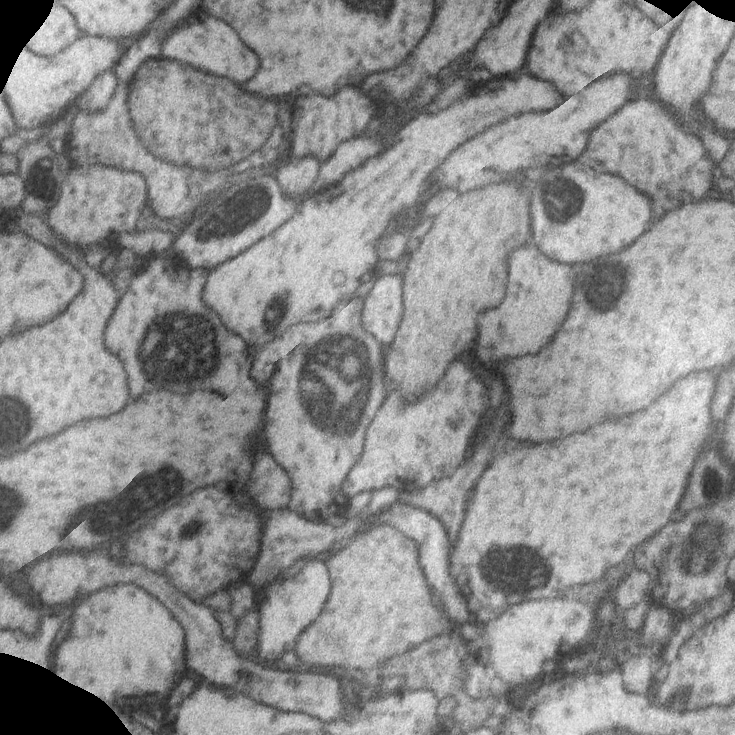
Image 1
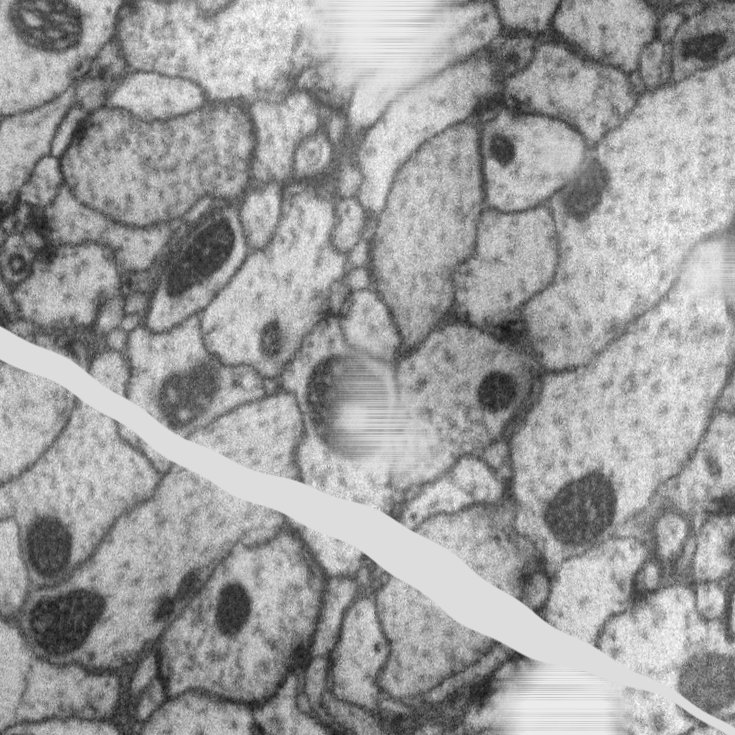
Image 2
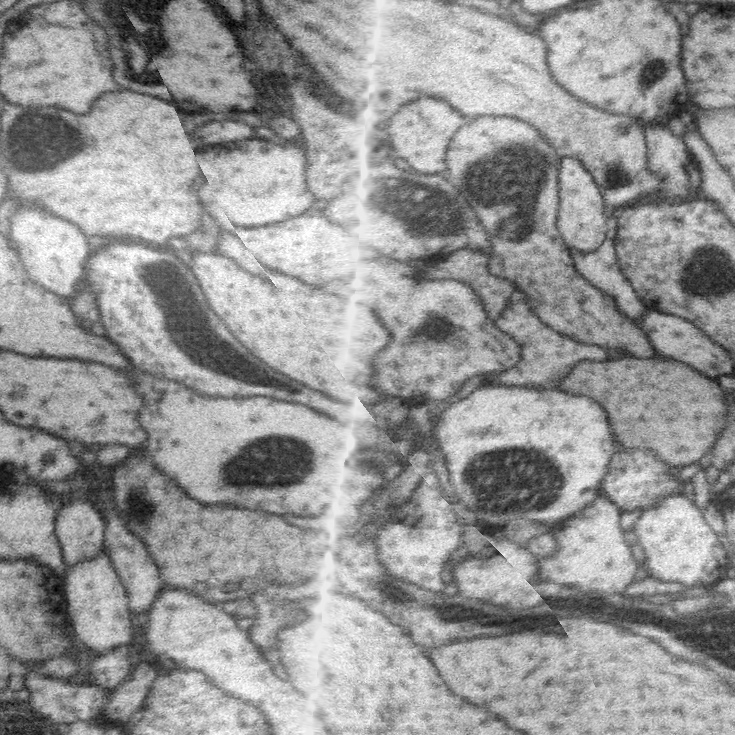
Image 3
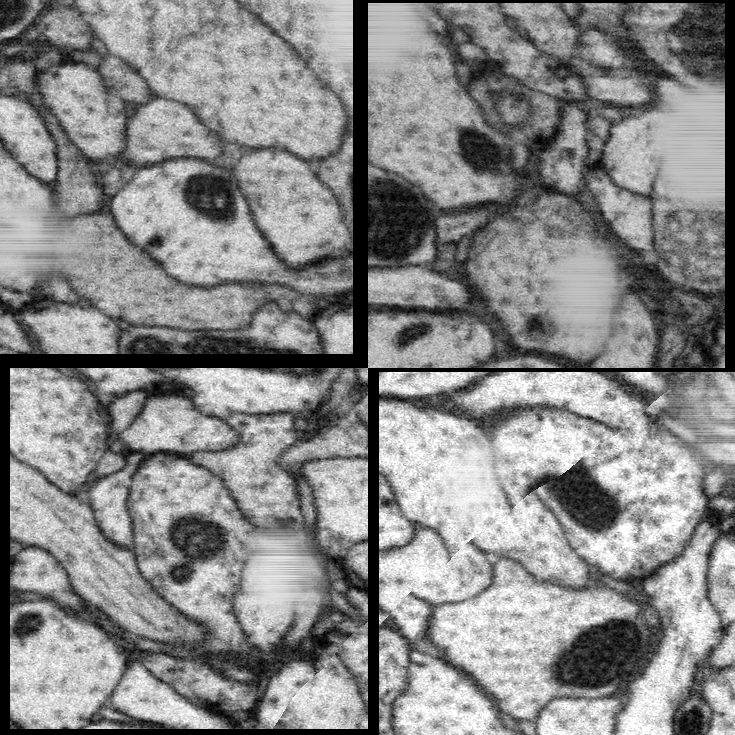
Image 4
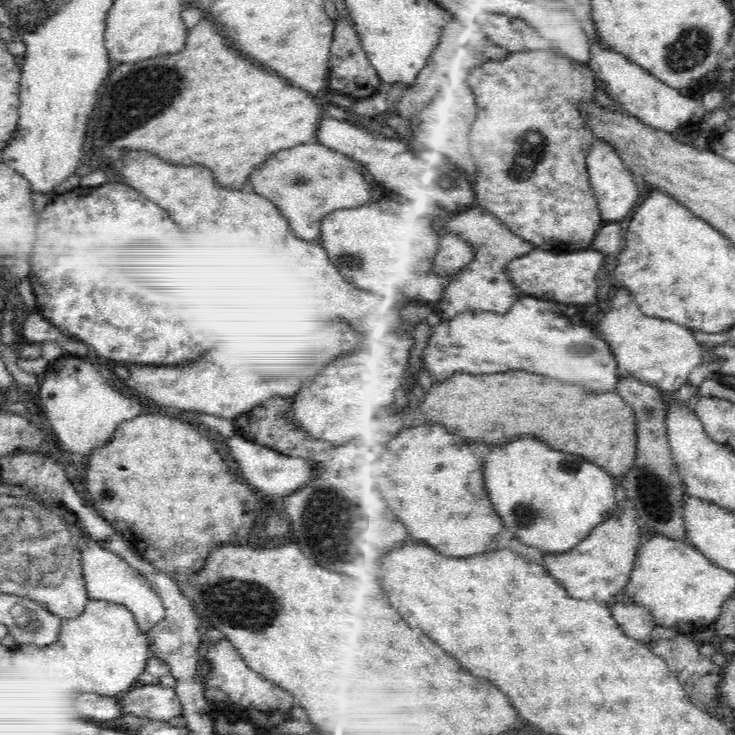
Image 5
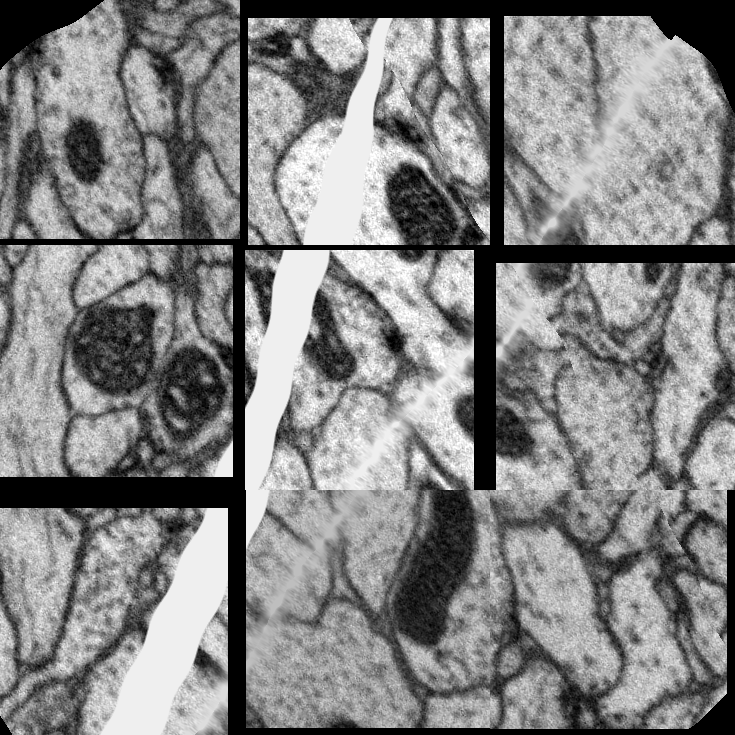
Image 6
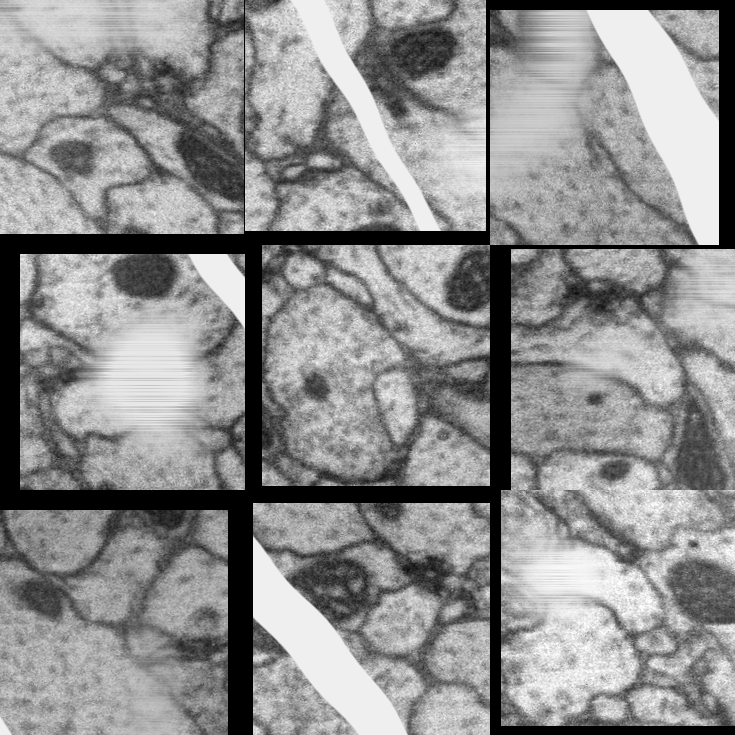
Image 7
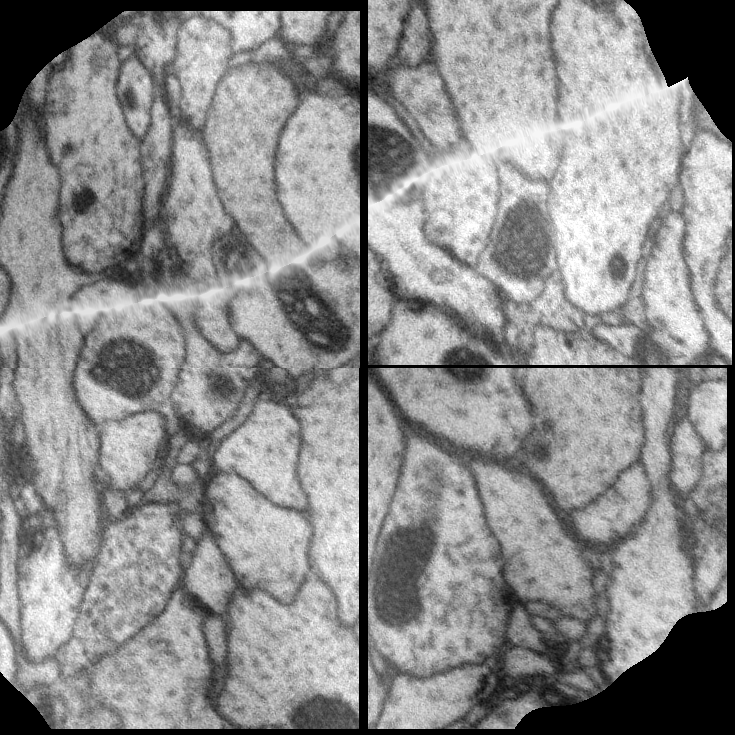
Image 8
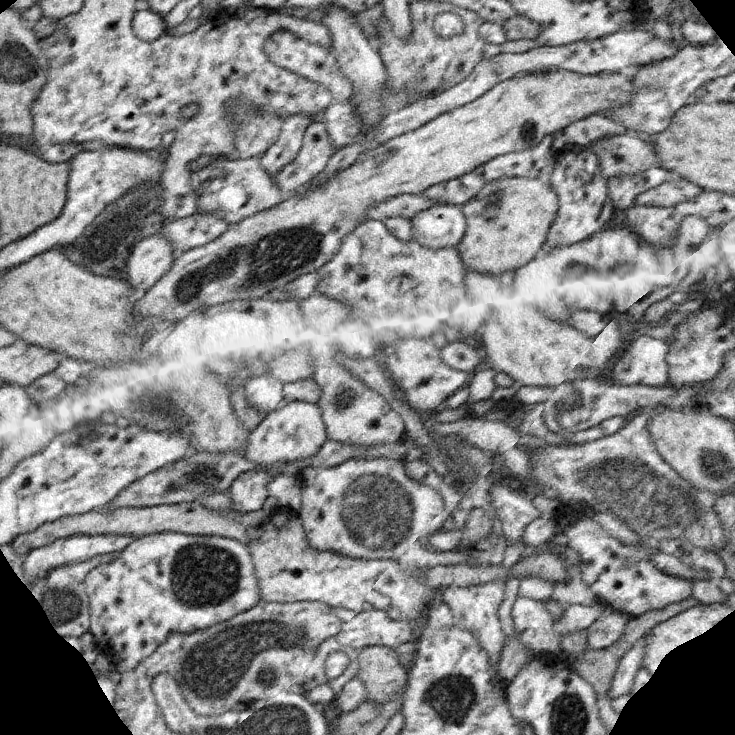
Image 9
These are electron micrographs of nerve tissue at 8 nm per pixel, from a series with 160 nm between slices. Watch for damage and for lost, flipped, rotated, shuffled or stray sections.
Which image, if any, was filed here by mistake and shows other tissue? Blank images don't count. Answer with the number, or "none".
9

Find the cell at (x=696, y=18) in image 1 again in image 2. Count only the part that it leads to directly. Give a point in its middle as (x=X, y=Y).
(x=597, y=14)

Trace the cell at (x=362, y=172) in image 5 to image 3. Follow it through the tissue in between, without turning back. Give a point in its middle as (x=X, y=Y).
(x=253, y=183)

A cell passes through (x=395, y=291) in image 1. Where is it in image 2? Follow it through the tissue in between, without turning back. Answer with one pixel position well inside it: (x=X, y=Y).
(x=366, y=322)

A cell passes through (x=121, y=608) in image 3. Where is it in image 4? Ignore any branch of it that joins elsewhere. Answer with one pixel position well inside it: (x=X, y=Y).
(x=633, y=149)

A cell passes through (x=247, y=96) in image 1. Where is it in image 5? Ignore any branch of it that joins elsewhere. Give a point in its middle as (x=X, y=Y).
(x=531, y=140)

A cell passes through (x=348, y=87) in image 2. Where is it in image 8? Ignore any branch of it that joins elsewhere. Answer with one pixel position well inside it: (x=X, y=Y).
(x=191, y=213)

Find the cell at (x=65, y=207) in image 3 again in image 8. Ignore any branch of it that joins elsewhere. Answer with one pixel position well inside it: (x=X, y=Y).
(x=299, y=665)

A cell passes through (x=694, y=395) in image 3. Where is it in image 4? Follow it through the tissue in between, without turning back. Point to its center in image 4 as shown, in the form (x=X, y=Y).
(x=117, y=278)

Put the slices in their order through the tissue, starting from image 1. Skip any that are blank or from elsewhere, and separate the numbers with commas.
1, 2, 7, 5, 4, 8, 6, 3

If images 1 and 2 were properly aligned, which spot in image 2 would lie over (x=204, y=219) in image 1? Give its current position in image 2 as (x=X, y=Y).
(x=181, y=252)

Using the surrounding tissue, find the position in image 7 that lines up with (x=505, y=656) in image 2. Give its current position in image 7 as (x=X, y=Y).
(x=584, y=526)

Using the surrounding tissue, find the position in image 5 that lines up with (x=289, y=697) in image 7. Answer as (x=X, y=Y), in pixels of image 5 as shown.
(x=302, y=432)

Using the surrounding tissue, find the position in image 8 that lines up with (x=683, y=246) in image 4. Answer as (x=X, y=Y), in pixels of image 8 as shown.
(x=713, y=496)

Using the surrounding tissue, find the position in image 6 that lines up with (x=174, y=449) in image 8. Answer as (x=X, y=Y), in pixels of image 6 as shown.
(x=139, y=448)

